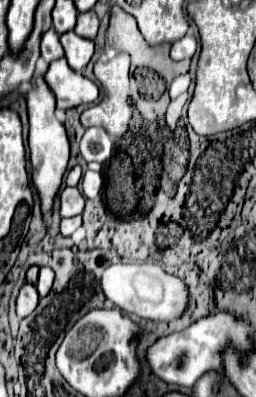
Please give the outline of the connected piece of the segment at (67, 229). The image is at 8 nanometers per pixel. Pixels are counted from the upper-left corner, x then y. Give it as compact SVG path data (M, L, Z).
M82 216L62 218L62 222L60 222L60 232L62 232L62 236L72 236L80 226L82 226Z

